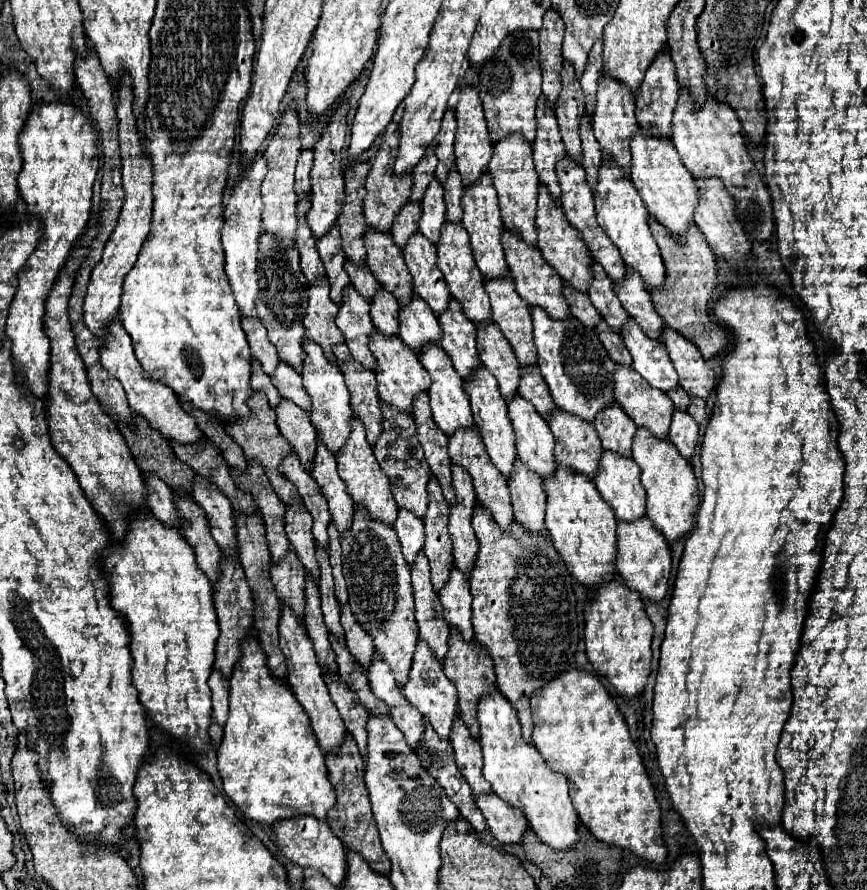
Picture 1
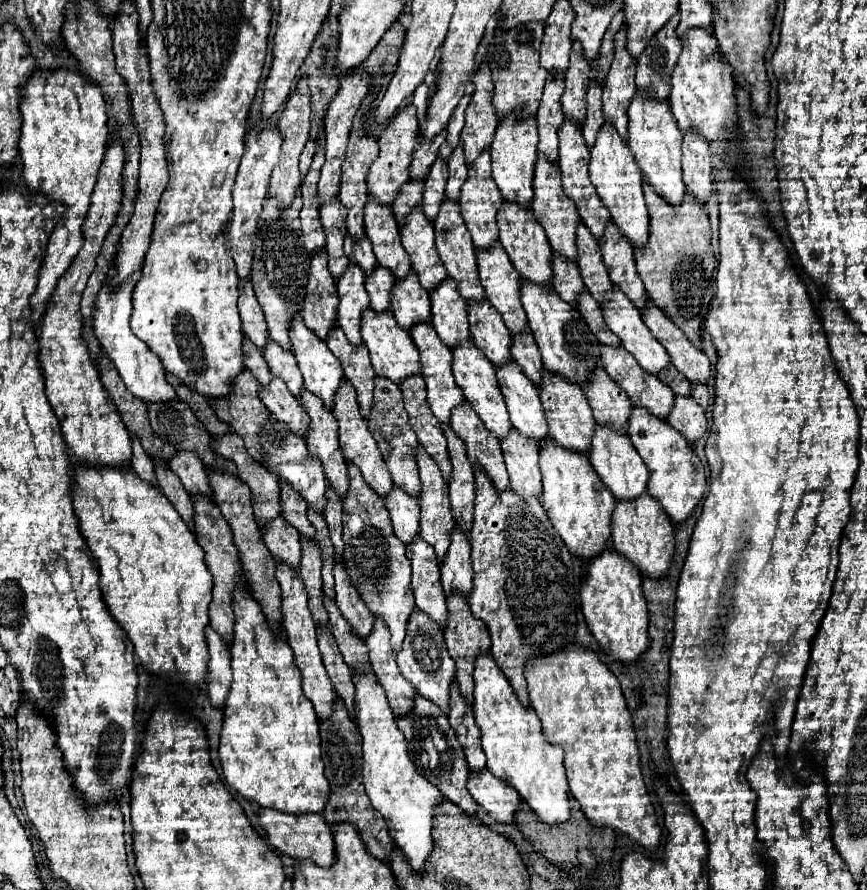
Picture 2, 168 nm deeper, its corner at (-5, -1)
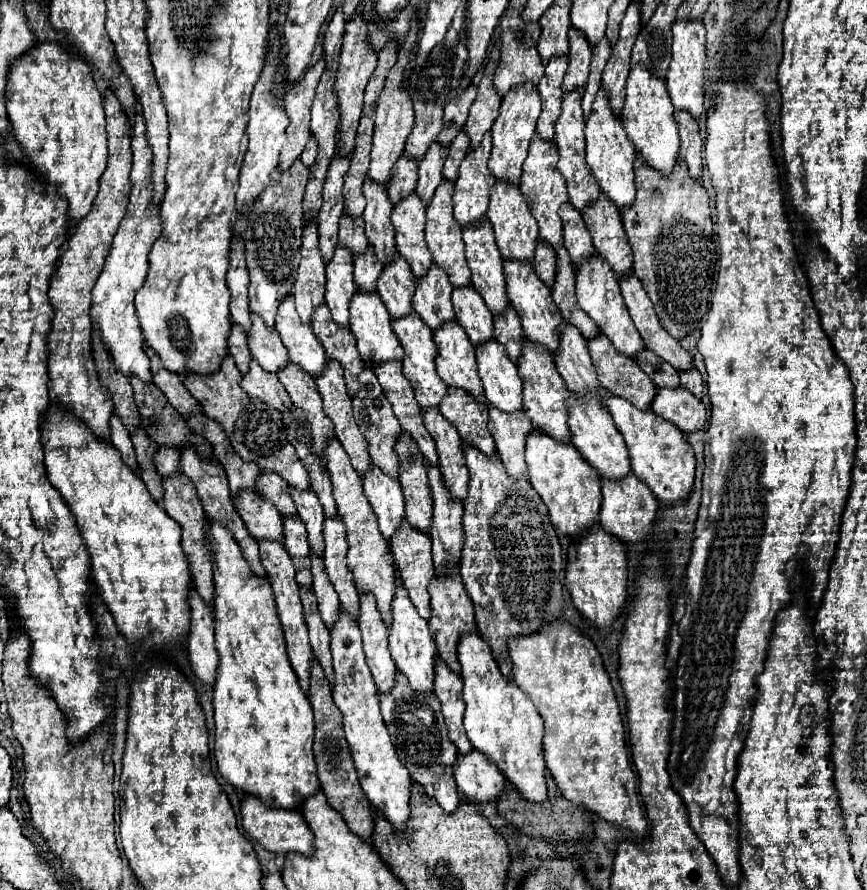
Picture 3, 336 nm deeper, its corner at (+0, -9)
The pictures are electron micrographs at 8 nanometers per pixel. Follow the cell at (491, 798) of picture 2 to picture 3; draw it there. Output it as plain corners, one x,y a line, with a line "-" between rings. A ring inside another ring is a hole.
476,749
458,757
454,779
470,803
496,803
506,787
504,775

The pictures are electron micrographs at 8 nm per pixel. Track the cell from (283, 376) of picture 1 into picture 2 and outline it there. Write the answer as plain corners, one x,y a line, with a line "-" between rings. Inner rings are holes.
269,337
265,351
263,351
263,357
265,357
271,373
279,375
287,383
289,391
297,397
301,393
301,387
303,387
303,377
301,377
301,371
297,367
293,351
279,349
279,345

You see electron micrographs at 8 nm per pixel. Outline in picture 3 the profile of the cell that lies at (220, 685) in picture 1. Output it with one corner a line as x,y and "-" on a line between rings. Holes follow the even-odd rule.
196,589
190,591
190,607
192,607
192,621
190,621
190,639
188,639
188,655
190,665
196,677
206,685
214,687
216,671
218,671
218,651
214,645
214,615

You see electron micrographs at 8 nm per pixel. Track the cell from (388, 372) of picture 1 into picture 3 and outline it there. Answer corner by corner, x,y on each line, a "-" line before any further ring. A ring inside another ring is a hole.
356,293
350,303
350,331
356,337
358,353
364,359
364,363
374,369
374,365
382,365
384,361
402,361
404,349
398,345
398,337
392,329
392,319
388,317
388,311
384,309
384,303
376,293

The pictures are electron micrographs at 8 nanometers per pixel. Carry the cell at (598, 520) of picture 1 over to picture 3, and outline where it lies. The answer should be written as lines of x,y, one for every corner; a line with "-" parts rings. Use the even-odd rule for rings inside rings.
532,431
526,441
526,463
528,479
546,503
550,521
556,527
556,531
574,539
586,533
598,521
602,505
602,481
596,469
592,469
580,457
580,453
576,453
574,445
558,443
540,431

